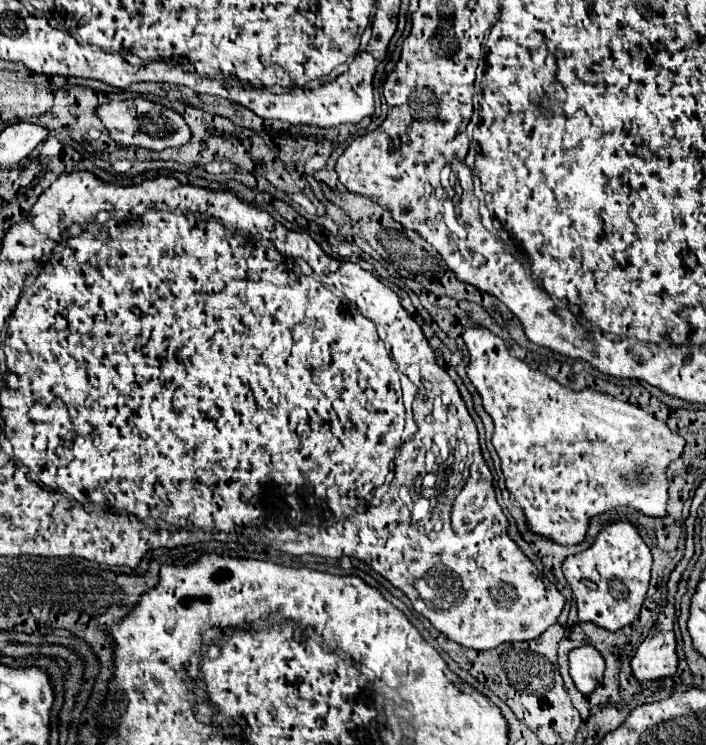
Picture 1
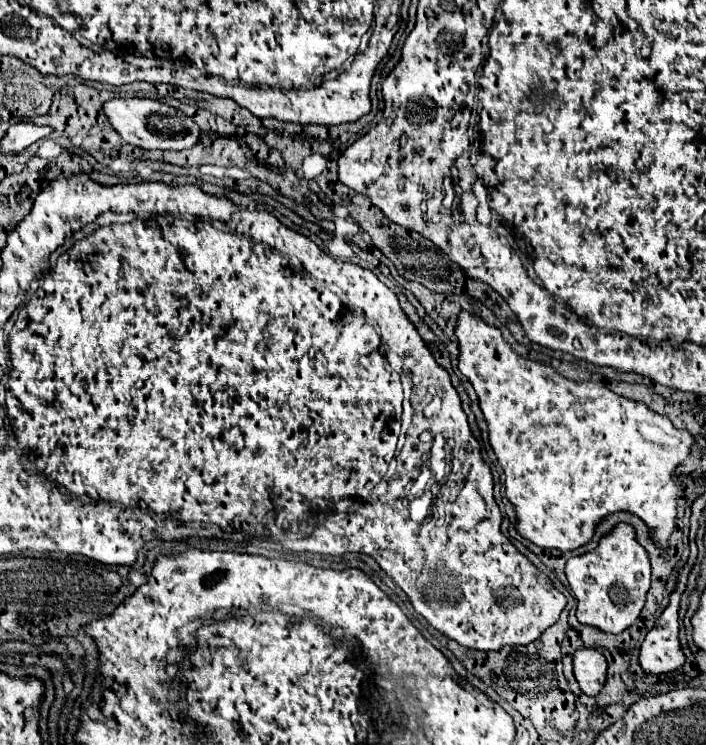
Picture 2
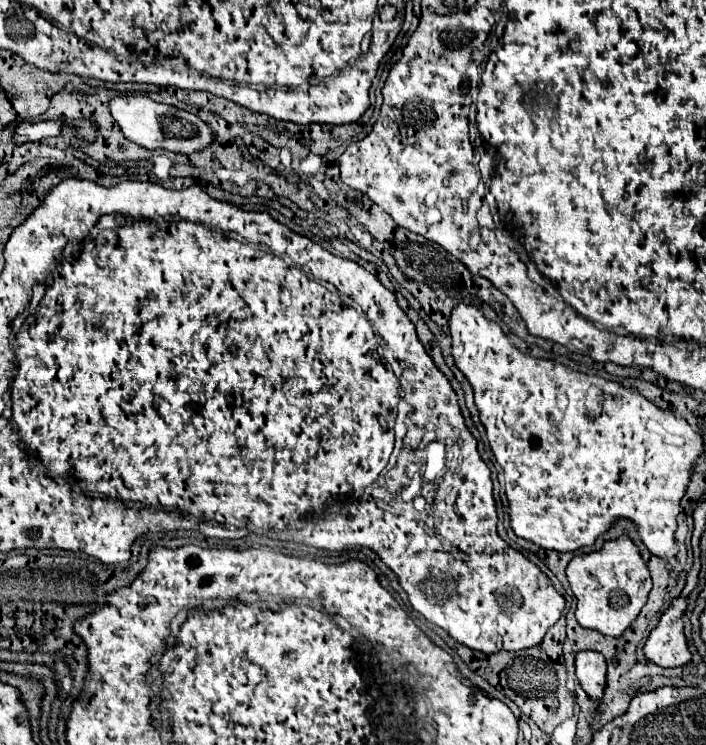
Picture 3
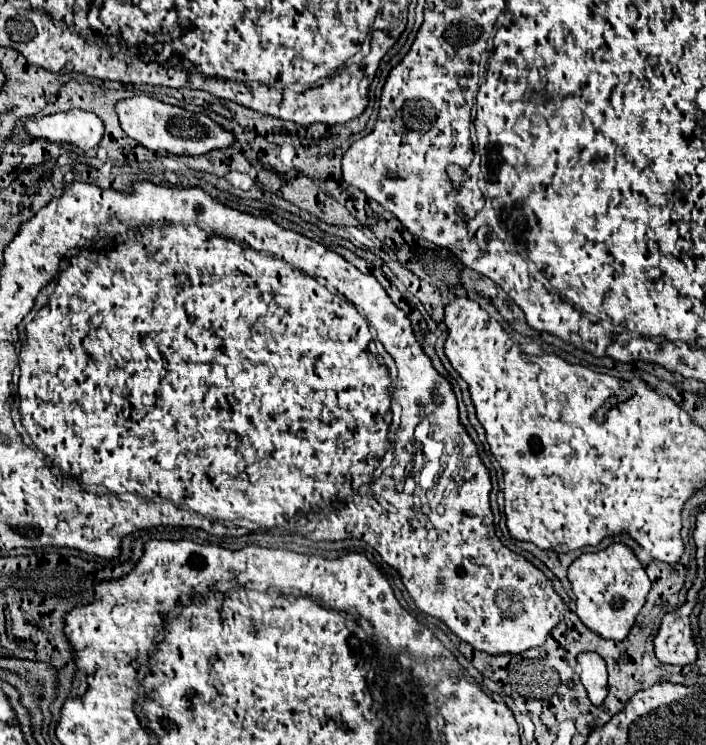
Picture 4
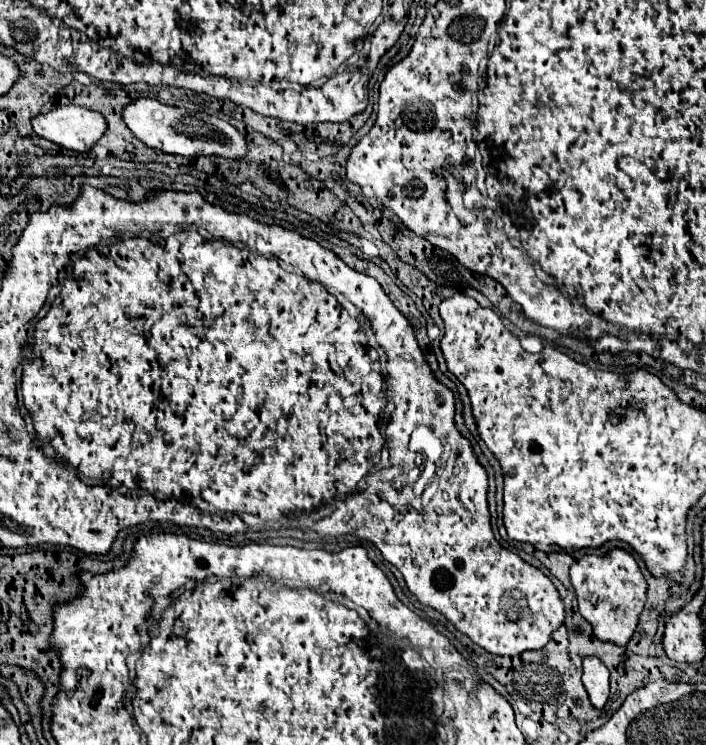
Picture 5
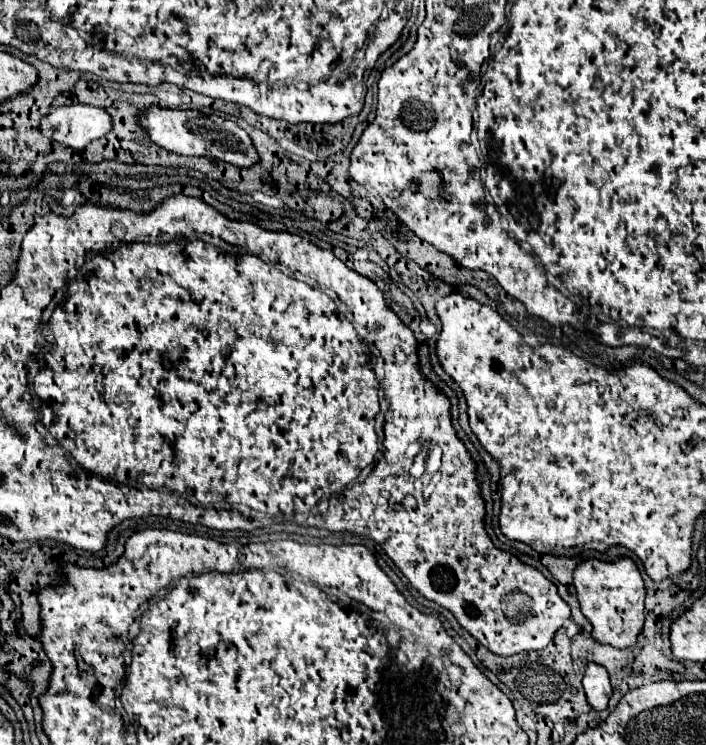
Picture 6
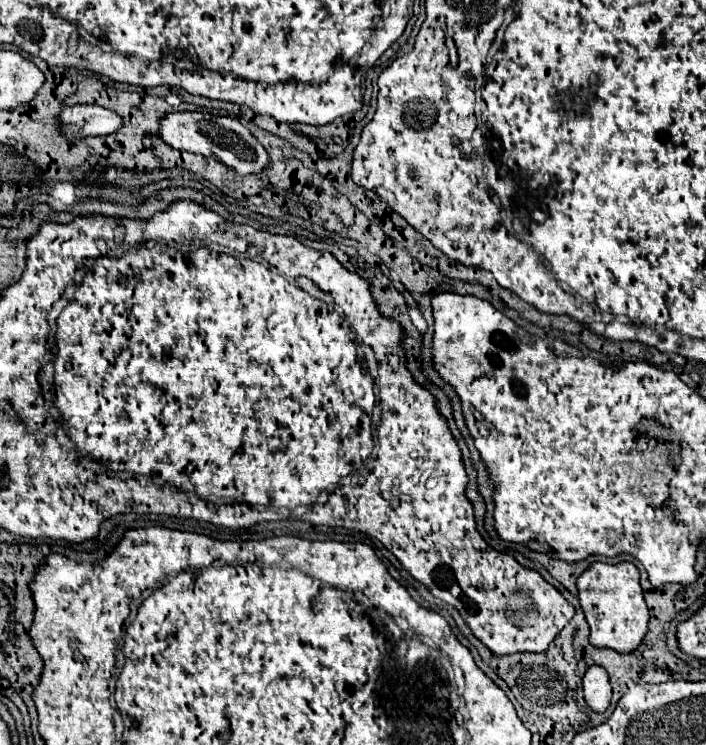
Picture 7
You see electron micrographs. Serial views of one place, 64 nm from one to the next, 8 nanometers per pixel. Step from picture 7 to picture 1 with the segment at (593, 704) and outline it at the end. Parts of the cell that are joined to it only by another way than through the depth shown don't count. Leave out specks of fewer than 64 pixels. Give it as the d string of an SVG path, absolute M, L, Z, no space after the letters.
M594 646L574 648L568 656L568 662L570 662L570 676L580 692L590 694L602 682L604 658Z

